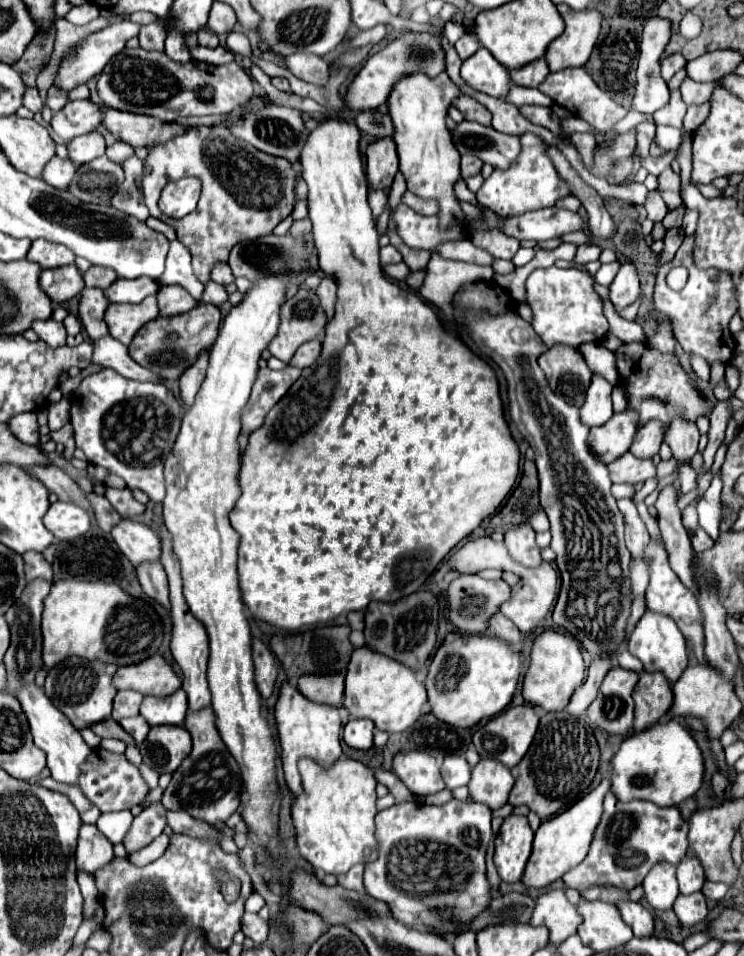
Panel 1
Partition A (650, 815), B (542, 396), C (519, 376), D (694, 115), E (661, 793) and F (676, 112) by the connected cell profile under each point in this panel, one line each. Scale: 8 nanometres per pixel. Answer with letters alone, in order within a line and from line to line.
A
B C
D
E
F

